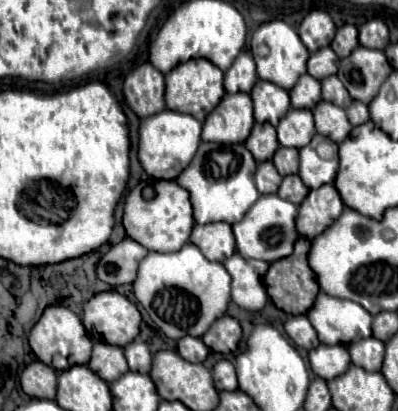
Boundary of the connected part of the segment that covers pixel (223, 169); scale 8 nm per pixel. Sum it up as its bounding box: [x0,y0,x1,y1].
[177,142,259,224]

